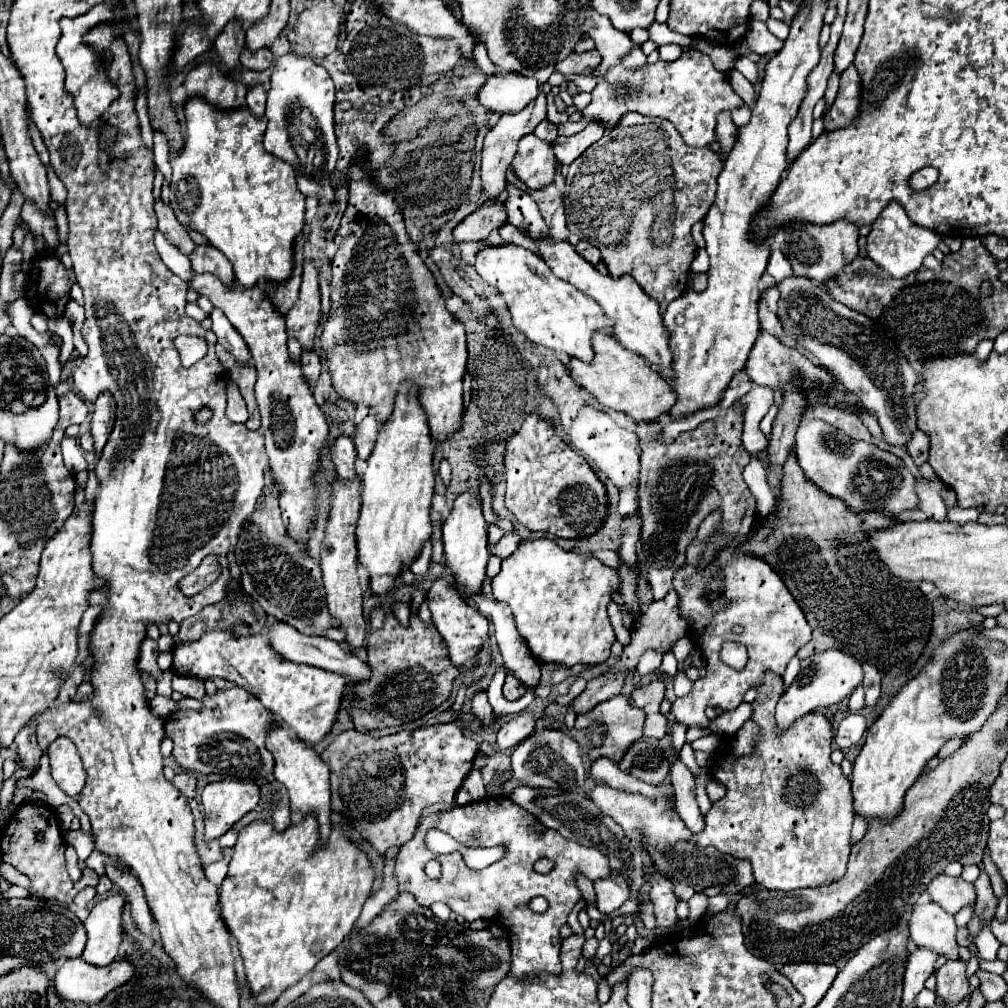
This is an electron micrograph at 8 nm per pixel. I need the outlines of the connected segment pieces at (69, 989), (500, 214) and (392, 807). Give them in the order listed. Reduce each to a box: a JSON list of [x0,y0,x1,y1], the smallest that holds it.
[[53,958,133,1002],[453,202,507,242],[321,720,477,854]]

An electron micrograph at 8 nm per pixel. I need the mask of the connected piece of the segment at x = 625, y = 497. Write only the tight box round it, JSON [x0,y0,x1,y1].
[617,485,637,515]

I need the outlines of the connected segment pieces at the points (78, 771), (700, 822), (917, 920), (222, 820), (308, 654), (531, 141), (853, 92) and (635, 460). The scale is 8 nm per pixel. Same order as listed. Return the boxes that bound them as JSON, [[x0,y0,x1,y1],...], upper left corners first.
[[49,736,87,796],[671,760,705,834],[909,902,959,960],[203,780,261,840],[267,622,371,682],[511,134,557,190],[825,66,861,130],[569,400,639,488]]

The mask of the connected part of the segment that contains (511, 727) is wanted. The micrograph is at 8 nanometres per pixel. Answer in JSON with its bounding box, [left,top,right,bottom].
[497,712,535,750]

